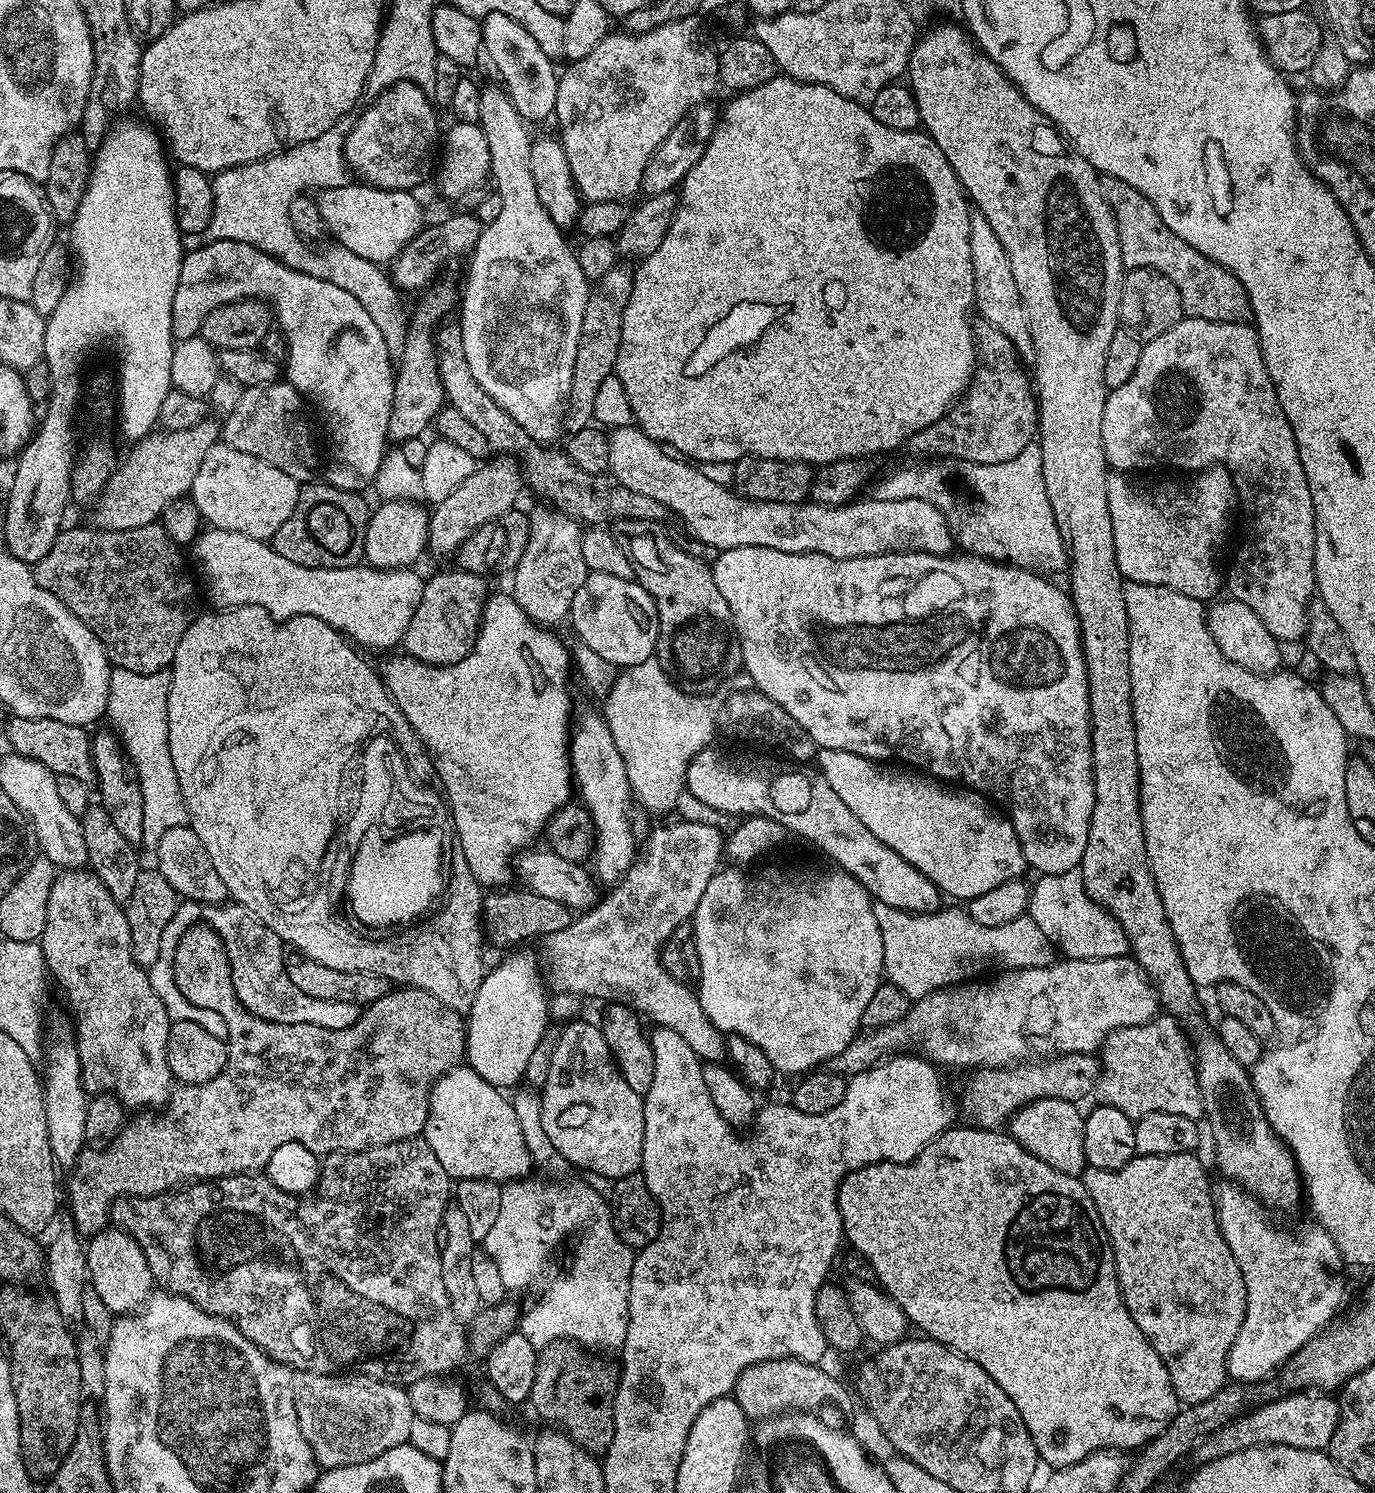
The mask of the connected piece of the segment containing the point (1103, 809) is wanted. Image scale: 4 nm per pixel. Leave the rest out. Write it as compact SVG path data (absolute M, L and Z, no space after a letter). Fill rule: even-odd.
M959 23L940 24L937 28L932 28L928 33L921 35L912 48L912 53L908 59L908 70L906 73L907 83L912 89L914 98L918 102L918 114L923 131L931 136L932 140L946 154L946 162L954 170L958 182L964 187L964 191L975 211L990 222L990 230L998 236L998 242L1002 244L1002 250L1006 252L1006 258L1010 260L1010 270L1014 274L1014 282L1018 286L1018 294L1022 298L1022 306L1026 310L1028 319L1028 329L1030 338L1034 338L1034 354L1036 359L1036 376L1034 372L1034 395L1038 405L1038 443L1042 450L1042 482L1046 482L1046 498L1050 498L1050 508L1054 510L1054 520L1058 522L1058 530L1066 542L1066 560L1072 564L1072 580L1070 576L1070 591L1072 593L1072 605L1076 611L1076 617L1080 623L1080 641L1084 647L1084 661L1088 671L1088 701L1090 702L1090 726L1092 727L1092 773L1094 774L1094 814L1090 818L1090 830L1086 838L1086 854L1082 854L1080 859L1079 872L1081 880L1085 884L1086 894L1096 904L1100 904L1106 911L1113 915L1121 923L1128 939L1128 947L1133 960L1140 963L1140 968L1148 975L1149 982L1156 987L1156 995L1160 997L1163 1011L1167 1015L1176 1017L1181 1022L1188 1022L1188 1019L1199 1010L1200 1004L1196 1001L1198 985L1190 978L1190 974L1184 965L1182 954L1178 950L1178 942L1170 930L1170 922L1166 918L1166 910L1162 910L1162 898L1158 894L1156 879L1152 873L1152 865L1148 863L1146 854L1146 842L1144 841L1144 831L1142 830L1142 810L1140 809L1140 767L1138 766L1138 742L1136 741L1136 727L1134 726L1134 710L1132 709L1132 687L1130 686L1130 626L1128 625L1128 615L1126 614L1126 598L1124 597L1124 585L1126 583L1120 575L1118 566L1118 554L1114 554L1114 526L1110 526L1110 502L1106 502L1106 486L1110 469L1106 462L1106 454L1102 446L1102 410L1106 406L1106 398L1110 389L1104 385L1102 378L1102 366L1106 366L1106 350L1110 347L1110 338L1121 327L1120 322L1120 295L1122 294L1122 282L1126 271L1122 262L1122 250L1118 246L1118 226L1114 222L1114 214L1104 197L1104 191L1100 185L1101 177L1095 168L1086 162L1066 143L1065 137L1050 123L1047 116L1040 109L1033 106L1024 95L1022 95L1011 78L998 67L993 60L984 55L979 47L974 43L971 35Z

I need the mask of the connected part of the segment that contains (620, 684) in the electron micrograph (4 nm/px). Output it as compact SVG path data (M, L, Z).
M653 658L646 662L638 662L638 666L623 669L615 677L608 696L602 700L602 715L614 738L614 746L618 746L618 754L622 754L622 762L626 766L633 795L637 803L640 802L652 816L676 812L678 798L686 790L688 763L713 743L712 735L716 732L716 724L718 728L718 713L722 708L721 697L691 696L679 687L683 688L660 665L660 661Z

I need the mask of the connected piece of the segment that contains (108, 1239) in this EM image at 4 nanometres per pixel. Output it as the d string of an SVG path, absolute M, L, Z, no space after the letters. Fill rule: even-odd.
M115 1226L105 1227L86 1244L90 1287L98 1290L98 1298L106 1302L113 1314L132 1314L143 1305L154 1291L152 1271L146 1262L146 1254L128 1232Z

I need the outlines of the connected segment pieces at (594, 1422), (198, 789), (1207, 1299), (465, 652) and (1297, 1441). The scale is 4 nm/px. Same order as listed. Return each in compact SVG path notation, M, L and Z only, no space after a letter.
M561 1338L539 1349L537 1369L532 1382L532 1390L528 1399L529 1405L544 1419L543 1423L555 1426L565 1432L578 1446L593 1454L603 1454L608 1451L614 1438L614 1398L618 1383L618 1372L615 1367L603 1364L592 1356L584 1356L585 1349L577 1346L567 1338Z
M242 606L227 610L211 610L205 614L197 615L192 625L182 634L182 642L178 642L178 650L174 654L170 671L170 690L168 691L168 741L170 742L170 762L174 762L174 774L178 774L178 786L182 790L182 798L186 802L188 811L188 824L202 838L202 846L206 846L206 854L210 854L210 862L214 862L214 870L218 870L218 878L226 886L228 896L235 903L241 904L246 911L251 912L257 920L263 922L267 928L274 930L285 945L291 946L295 951L307 956L309 960L318 962L322 966L330 966L330 970L346 970L347 972L364 972L368 976L381 976L393 985L407 986L426 990L426 994L434 994L438 1002L450 1006L450 1010L466 1014L474 1006L474 998L478 994L478 986L482 986L486 963L484 964L484 948L486 937L482 927L482 886L474 878L470 866L466 862L466 854L462 854L456 839L456 828L452 824L450 809L445 797L441 795L436 779L436 769L431 756L418 734L406 722L400 707L392 700L388 687L384 685L381 673L376 672L359 656L361 653L341 633L330 627L322 618L313 616L295 616L289 620L276 620L262 606Z
M1196 1152L1166 1154L1165 1156L1137 1154L1117 1172L1087 1167L1082 1173L1086 1190L1102 1218L1102 1226L1112 1244L1112 1253L1116 1259L1116 1277L1120 1283L1120 1293L1124 1295L1124 1301L1130 1310L1130 1318L1134 1318L1138 1330L1142 1330L1142 1334L1150 1342L1150 1346L1154 1346L1158 1358L1162 1358L1162 1362L1170 1374L1174 1394L1184 1406L1206 1402L1206 1398L1214 1398L1214 1394L1218 1394L1218 1390L1224 1387L1228 1380L1230 1346L1234 1346L1234 1338L1238 1338L1238 1330L1242 1330L1242 1318L1246 1318L1246 1282L1242 1282L1242 1270L1238 1270L1238 1262L1234 1258L1234 1254L1230 1254L1230 1246L1226 1246L1226 1242L1222 1238L1220 1223L1216 1220L1214 1184L1213 1181L1208 1181L1208 1172L1198 1157Z
M440 572L429 580L423 581L422 598L418 602L418 610L414 610L414 618L410 618L410 626L406 626L402 648L407 655L423 664L434 664L437 668L447 668L466 658L476 645L476 636L480 632L480 618L484 615L484 601L490 595L489 581L483 576L476 576L472 572Z
M1284 1394L1279 1400L1261 1404L1243 1416L1237 1416L1232 1423L1212 1432L1197 1446L1194 1460L1197 1465L1209 1464L1212 1460L1238 1450L1253 1448L1259 1444L1281 1444L1302 1450L1327 1449L1330 1438L1340 1421L1340 1405L1328 1394Z

